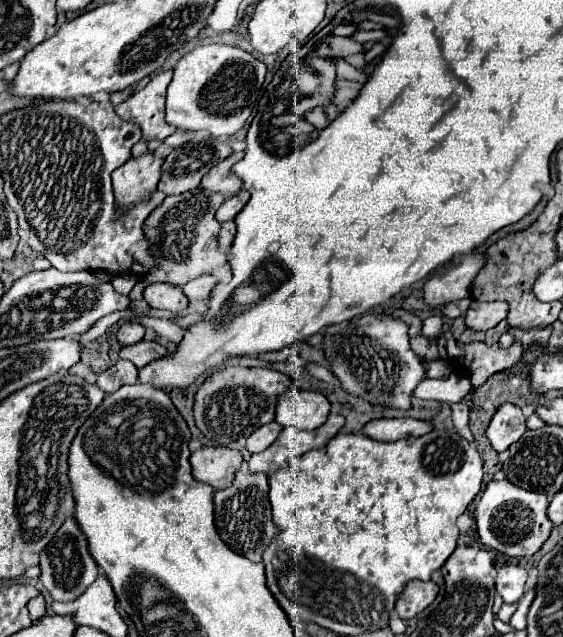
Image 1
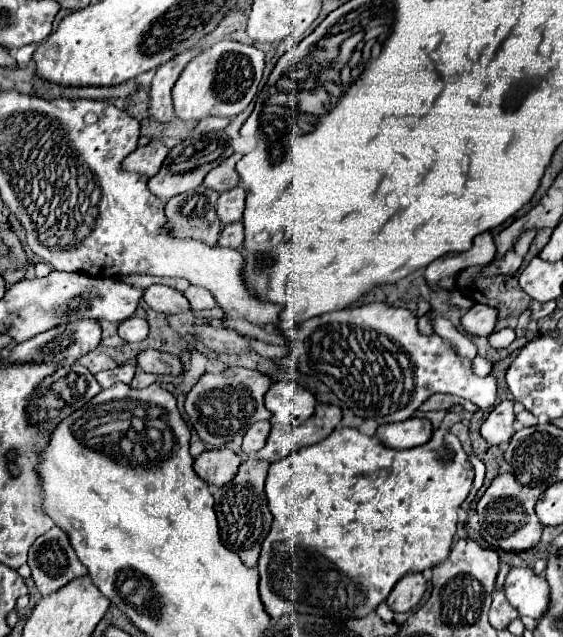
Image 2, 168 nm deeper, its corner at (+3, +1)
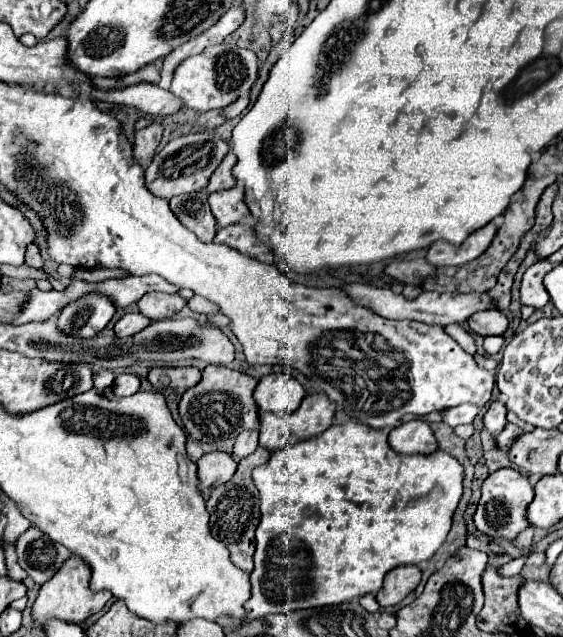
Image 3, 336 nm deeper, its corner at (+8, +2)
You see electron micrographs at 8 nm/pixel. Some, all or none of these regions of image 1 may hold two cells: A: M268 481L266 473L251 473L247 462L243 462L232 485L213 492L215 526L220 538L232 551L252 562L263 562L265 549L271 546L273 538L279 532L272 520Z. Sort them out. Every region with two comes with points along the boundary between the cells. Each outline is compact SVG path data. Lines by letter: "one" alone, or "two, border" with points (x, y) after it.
A: one

